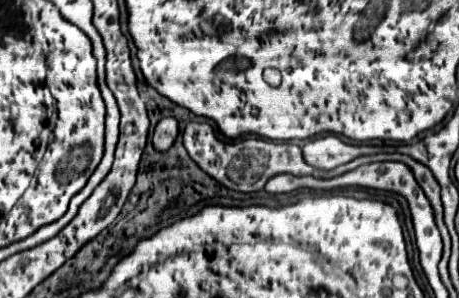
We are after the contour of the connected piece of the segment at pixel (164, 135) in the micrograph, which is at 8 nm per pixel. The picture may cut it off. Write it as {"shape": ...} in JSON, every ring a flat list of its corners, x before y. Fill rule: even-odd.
{"shape":[[163,118,154,129,152,143,159,152,167,152,177,138,177,120]]}

